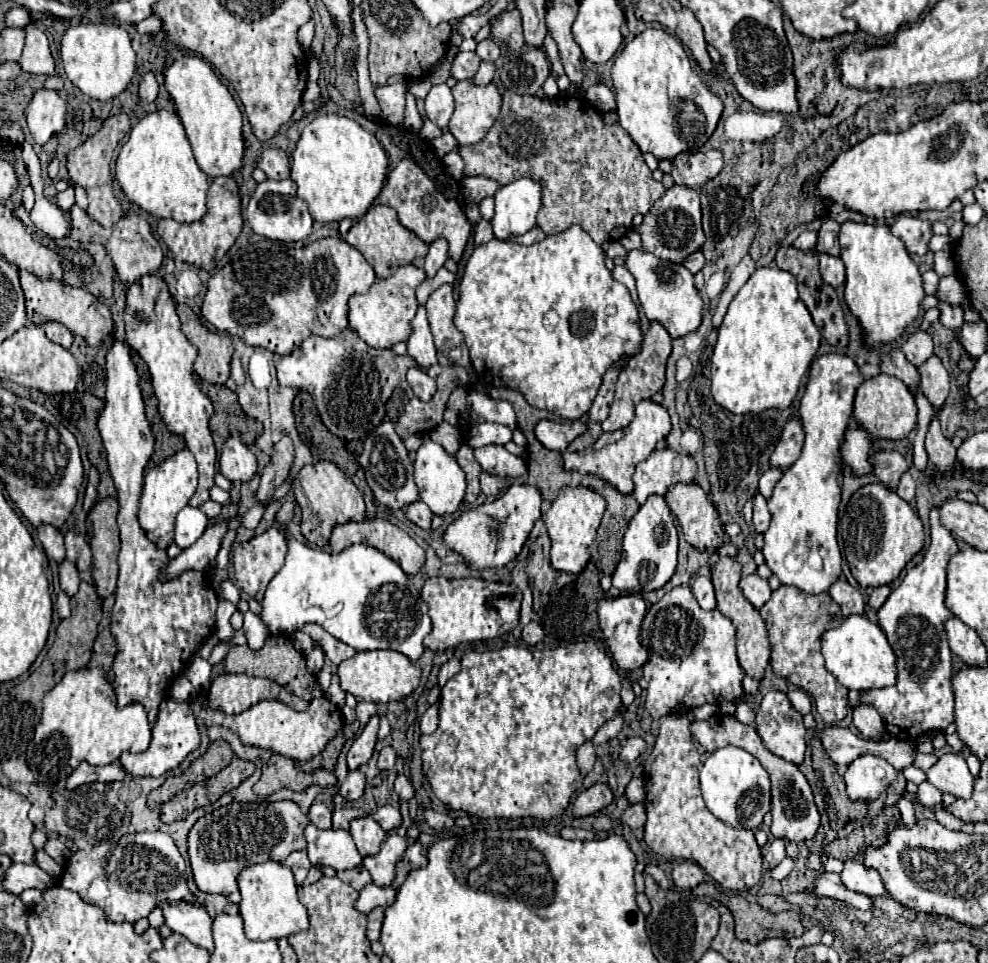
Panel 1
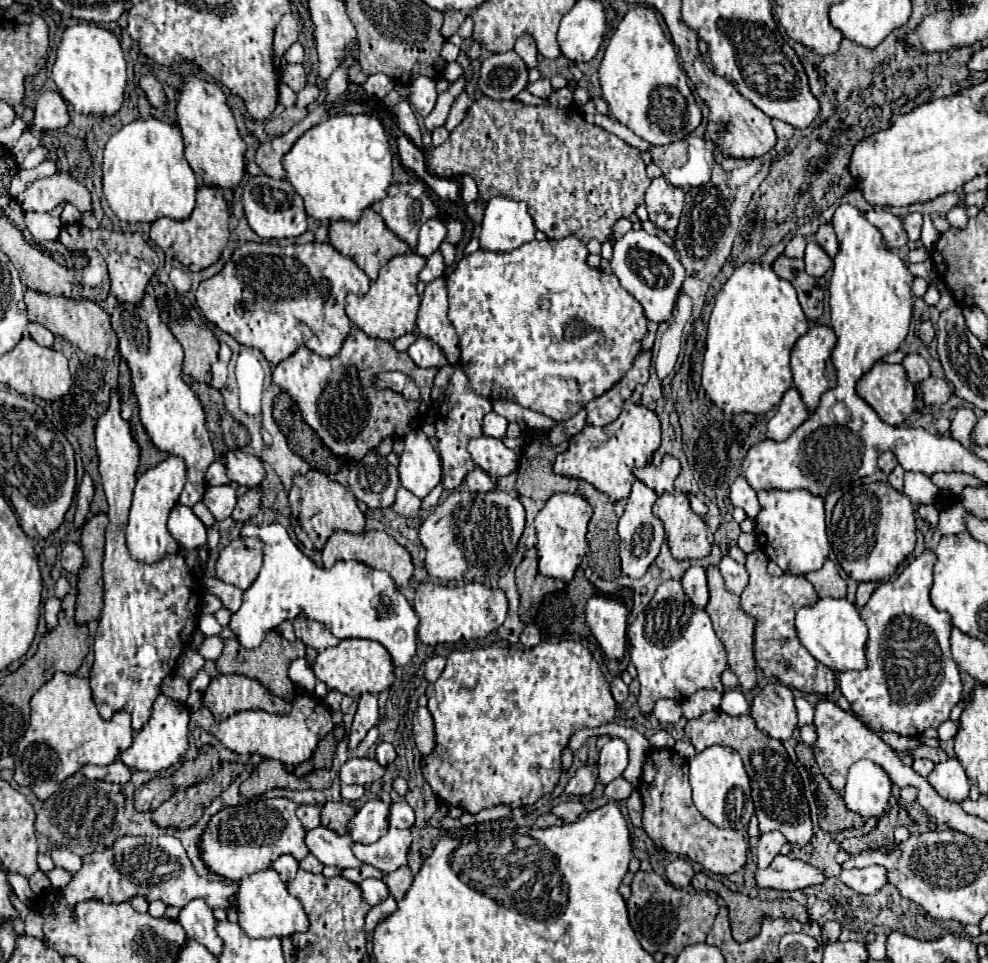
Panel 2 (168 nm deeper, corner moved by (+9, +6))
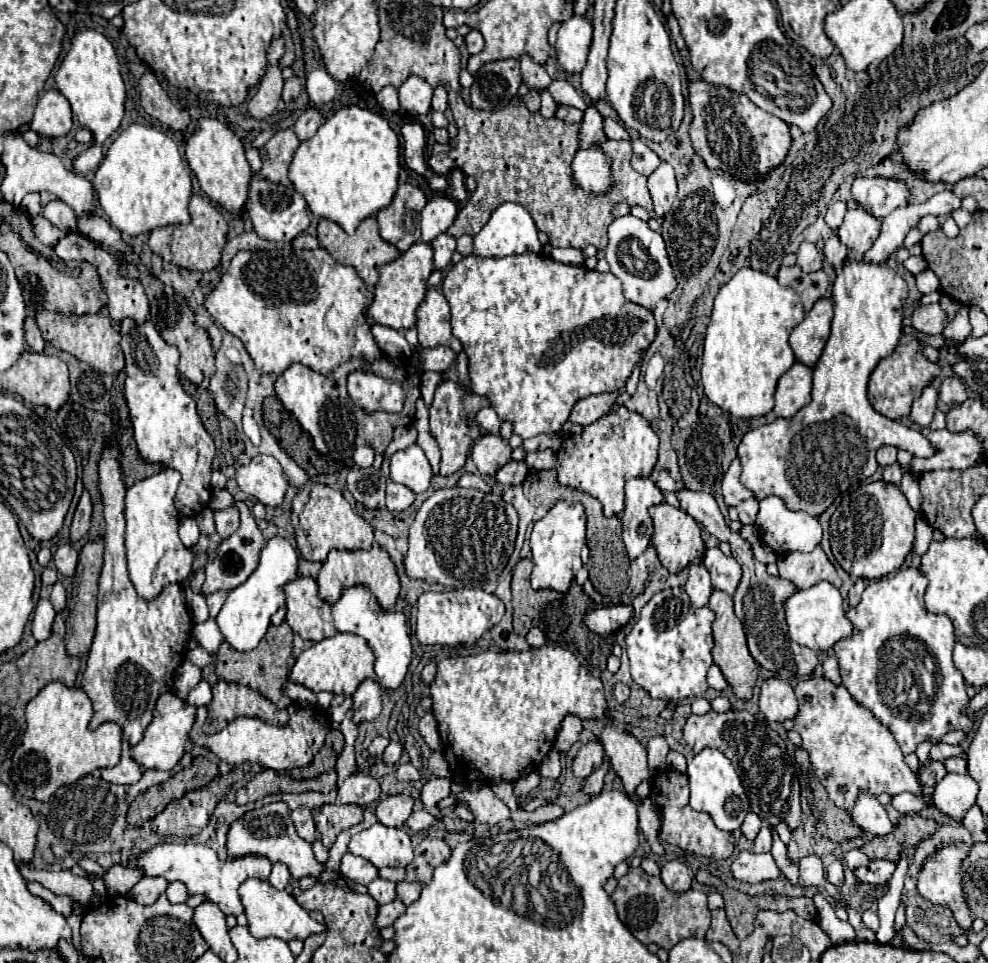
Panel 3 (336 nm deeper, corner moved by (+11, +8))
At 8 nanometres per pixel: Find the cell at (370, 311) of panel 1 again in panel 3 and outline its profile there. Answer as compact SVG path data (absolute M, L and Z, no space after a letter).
M416 242L408 252L402 252L394 262L380 268L380 280L374 288L374 300L366 308L366 318L400 332L406 332L416 322L416 308L426 296L426 280L432 274L432 246Z

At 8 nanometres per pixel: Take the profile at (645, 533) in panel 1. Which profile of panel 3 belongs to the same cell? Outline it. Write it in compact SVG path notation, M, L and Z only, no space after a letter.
M630 478L626 482L626 508L622 512L622 540L630 560L638 558L650 544L654 526L648 508L664 502L660 488L650 478Z

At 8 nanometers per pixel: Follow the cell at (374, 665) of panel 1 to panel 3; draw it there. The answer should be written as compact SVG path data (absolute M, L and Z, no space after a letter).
M336 634L334 638L326 638L304 650L290 670L290 680L310 688L312 692L326 690L332 694L352 696L356 688L364 682L364 678L372 678L374 682L378 682L374 672L374 660L376 656L372 654L372 648L368 646L368 642L364 642L364 638L356 634Z

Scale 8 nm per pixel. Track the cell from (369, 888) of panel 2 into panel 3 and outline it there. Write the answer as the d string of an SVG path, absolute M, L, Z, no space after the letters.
M376 878L368 884L368 894L378 902L378 904L388 904L392 900L396 900L396 890L394 890L396 884L388 882L388 880L382 880L382 878Z

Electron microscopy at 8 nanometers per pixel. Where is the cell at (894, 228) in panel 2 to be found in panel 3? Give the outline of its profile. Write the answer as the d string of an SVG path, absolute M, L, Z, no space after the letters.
M850 208L844 216L844 222L838 230L838 238L842 244L846 244L858 258L862 258L864 252L868 252L874 244L874 240L880 236L882 230L882 218L872 218L868 210Z

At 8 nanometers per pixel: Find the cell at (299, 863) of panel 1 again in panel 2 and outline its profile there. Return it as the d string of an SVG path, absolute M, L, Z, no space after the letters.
M280 856L278 860L274 860L274 864L272 864L272 868L280 874L280 880L284 882L284 884L288 884L294 876L296 876L296 872L298 872L298 862L292 858L292 856Z

